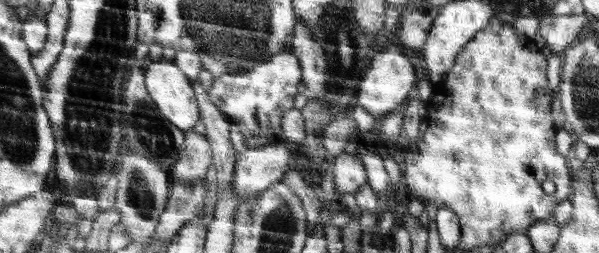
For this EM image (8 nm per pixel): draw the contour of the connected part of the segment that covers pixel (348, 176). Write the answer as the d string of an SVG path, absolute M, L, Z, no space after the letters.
M343 151L334 158L333 176L339 198L345 193L354 195L361 186L369 184L367 171L359 155L351 155Z

